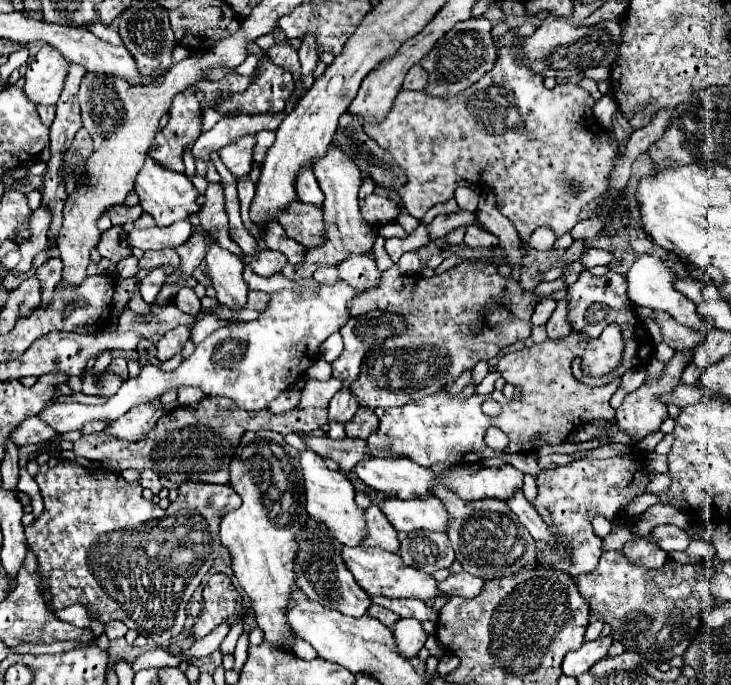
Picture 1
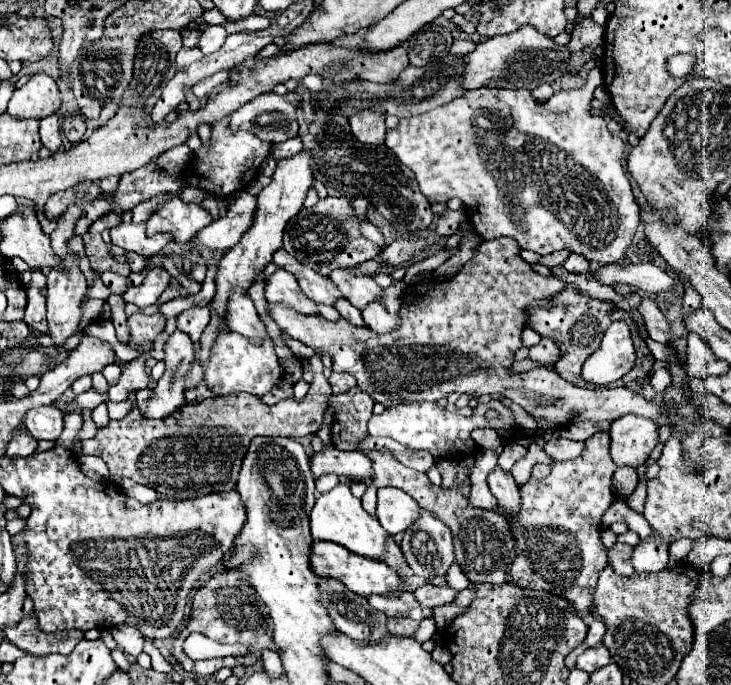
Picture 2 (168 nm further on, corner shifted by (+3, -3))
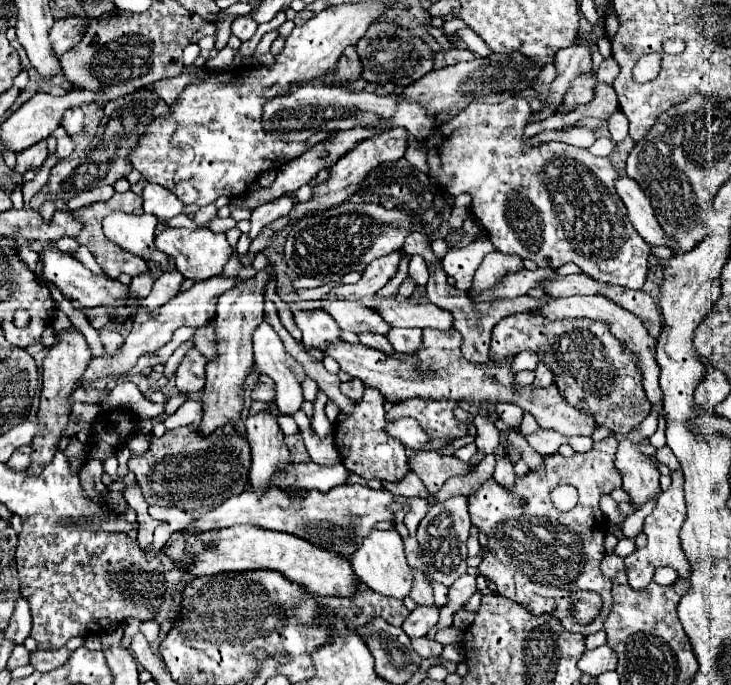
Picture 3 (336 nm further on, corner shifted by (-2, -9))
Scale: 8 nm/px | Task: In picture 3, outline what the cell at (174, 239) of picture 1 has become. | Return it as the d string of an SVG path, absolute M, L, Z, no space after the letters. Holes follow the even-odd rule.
M115 212L103 220L103 232L113 244L117 244L119 248L123 248L143 260L151 260L151 262L167 268L169 256L159 252L153 244L155 226L157 226L157 218L151 214L135 216L135 214Z

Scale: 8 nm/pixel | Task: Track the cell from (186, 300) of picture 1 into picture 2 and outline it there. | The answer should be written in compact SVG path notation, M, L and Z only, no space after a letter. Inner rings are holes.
M194 306L190 310L184 310L178 316L178 330L186 332L194 342L198 342L200 334L208 326L208 322L210 322L210 310L208 310L208 306Z

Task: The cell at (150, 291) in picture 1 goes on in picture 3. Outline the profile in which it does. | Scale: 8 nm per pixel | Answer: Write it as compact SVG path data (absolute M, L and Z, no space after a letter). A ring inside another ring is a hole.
M171 270L171 272L161 274L155 280L149 296L145 296L141 300L141 306L139 308L143 308L143 310L155 310L155 308L163 306L165 302L169 302L179 292L181 282L183 282L183 276L177 270Z

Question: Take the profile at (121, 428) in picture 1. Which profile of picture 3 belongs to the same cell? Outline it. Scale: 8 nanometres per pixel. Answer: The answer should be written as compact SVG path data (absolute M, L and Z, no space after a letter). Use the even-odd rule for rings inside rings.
M189 348L185 358L181 360L175 374L175 388L183 396L195 396L205 386L205 364L207 358L199 354L197 348Z

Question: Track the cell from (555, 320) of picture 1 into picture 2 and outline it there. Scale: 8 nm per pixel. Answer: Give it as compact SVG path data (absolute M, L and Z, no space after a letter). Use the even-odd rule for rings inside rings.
M542 338L540 344L532 346L530 348L530 354L528 358L540 366L552 366L558 358L560 358L560 352L558 352L558 346L552 342L552 340L546 340Z

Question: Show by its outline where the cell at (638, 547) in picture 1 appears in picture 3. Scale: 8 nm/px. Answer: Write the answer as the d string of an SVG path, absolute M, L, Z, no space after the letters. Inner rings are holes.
M605 554L601 562L601 572L613 580L613 584L627 584L627 574L623 566L623 558L615 554Z

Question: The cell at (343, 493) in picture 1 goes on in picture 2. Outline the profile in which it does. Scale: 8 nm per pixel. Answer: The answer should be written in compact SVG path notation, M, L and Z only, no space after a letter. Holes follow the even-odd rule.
M338 484L334 490L330 490L328 494L322 494L316 500L316 506L310 514L310 526L312 526L314 540L330 540L330 542L340 544L358 556L384 562L386 544L388 544L390 534L380 526L380 522L374 516L370 516L362 508L360 500L352 496L348 484Z

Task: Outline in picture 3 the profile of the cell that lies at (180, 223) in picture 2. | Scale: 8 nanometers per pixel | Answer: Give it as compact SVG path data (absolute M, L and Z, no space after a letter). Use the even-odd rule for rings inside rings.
M167 226L161 234L157 234L155 246L161 252L165 252L167 256L171 256L175 260L177 270L185 278L191 278L191 280L207 280L207 278L219 274L221 268L225 266L227 258L233 252L233 248L229 246L225 234L217 234L217 232L207 230L207 228L187 230L187 228L171 228L171 226Z

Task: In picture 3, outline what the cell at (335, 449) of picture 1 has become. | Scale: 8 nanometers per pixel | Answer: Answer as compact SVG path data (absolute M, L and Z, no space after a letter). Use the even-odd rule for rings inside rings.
M421 450L415 456L409 458L411 472L415 472L421 482L427 486L429 494L435 494L441 490L443 482L451 476L465 474L471 470L469 464L457 460L455 456L443 456L435 450Z

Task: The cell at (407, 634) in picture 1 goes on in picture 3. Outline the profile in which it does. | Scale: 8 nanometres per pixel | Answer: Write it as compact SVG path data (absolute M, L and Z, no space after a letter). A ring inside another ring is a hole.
M463 574L459 576L451 586L449 586L449 596L447 596L447 604L441 608L441 618L439 622L427 632L427 638L435 638L439 630L445 630L449 626L453 626L453 616L459 612L459 608L465 606L465 602L477 592L475 586L475 576L471 574Z

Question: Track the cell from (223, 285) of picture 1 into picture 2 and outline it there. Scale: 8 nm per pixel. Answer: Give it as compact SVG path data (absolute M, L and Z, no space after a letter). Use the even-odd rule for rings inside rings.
M234 290L232 296L230 296L230 302L228 302L228 326L232 332L238 332L242 334L248 342L252 344L262 344L268 334L266 334L266 328L250 300L250 296L244 292L244 290Z

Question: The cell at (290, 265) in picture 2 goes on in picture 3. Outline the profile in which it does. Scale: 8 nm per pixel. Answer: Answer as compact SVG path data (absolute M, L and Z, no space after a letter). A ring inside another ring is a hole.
M309 300L305 304L309 310L325 310L335 318L335 322L349 332L377 332L377 334L387 334L389 326L379 318L379 314L371 312L365 306L359 306L357 300Z

